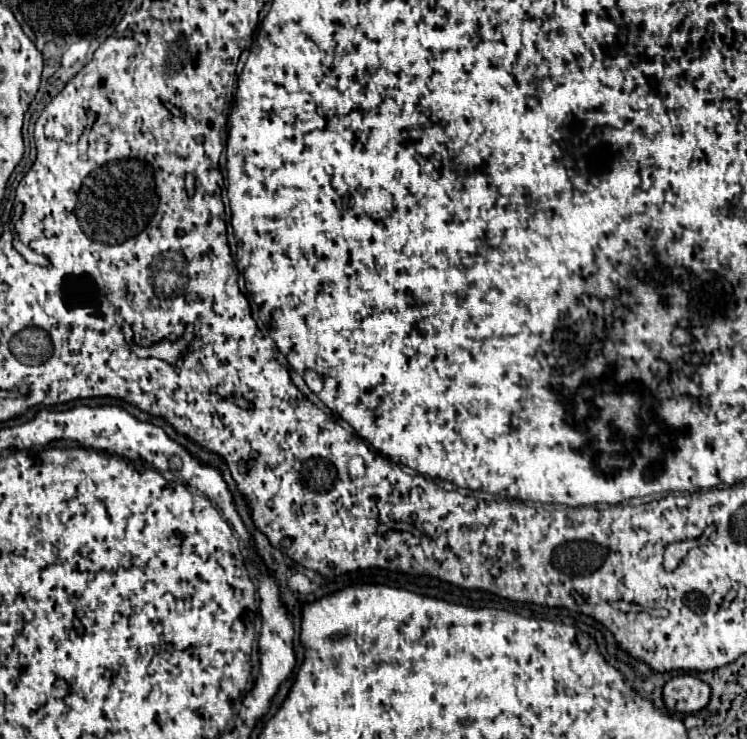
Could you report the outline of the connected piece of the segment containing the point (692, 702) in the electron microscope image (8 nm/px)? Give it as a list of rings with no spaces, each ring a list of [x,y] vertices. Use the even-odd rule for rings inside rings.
[[[691,675],[673,677],[663,687],[663,703],[673,713],[697,713],[709,703],[709,695],[709,685]]]

